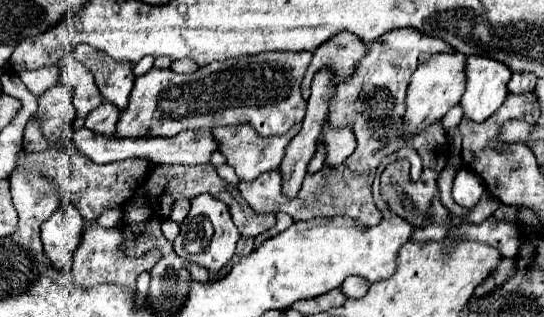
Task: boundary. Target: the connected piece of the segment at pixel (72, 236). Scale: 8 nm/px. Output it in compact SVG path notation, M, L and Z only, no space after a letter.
M65 207L65 211L57 209L43 225L41 225L41 241L43 241L43 253L51 261L55 269L69 269L73 253L77 251L83 235L83 219L77 215L75 207Z

